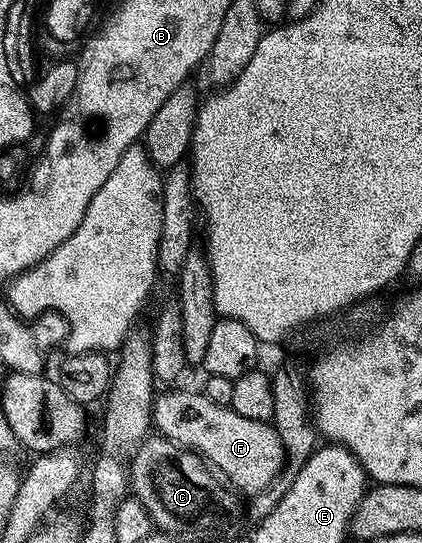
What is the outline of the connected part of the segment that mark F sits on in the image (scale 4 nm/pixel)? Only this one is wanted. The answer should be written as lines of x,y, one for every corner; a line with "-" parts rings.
173,390
170,394
158,393
153,404
153,426
160,437
205,459
238,495
252,496
263,492
286,465
285,449
273,425
247,420
247,416
239,416
239,412
231,407
207,400
204,392

